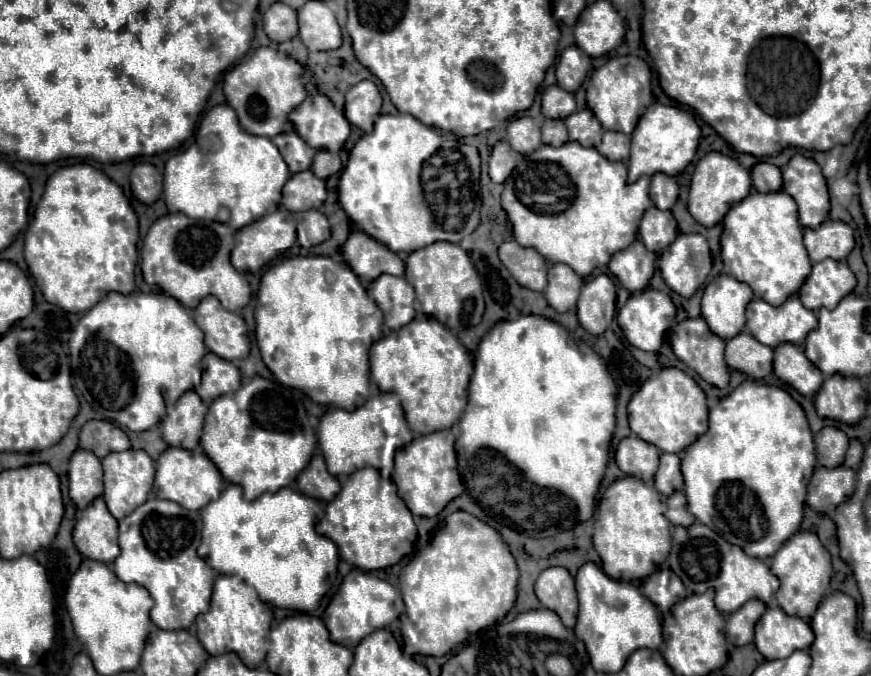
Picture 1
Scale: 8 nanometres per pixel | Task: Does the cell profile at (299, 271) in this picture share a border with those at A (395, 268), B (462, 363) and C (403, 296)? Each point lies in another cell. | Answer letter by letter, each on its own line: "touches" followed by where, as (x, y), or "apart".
A: touches (352, 271)
B: touches (369, 357)
C: touches (376, 304)

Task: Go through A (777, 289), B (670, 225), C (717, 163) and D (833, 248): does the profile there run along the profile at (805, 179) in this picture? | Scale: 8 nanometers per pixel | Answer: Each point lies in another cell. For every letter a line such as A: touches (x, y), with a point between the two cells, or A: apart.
A: touches (796, 206)
B: apart
C: apart
D: touches (817, 226)

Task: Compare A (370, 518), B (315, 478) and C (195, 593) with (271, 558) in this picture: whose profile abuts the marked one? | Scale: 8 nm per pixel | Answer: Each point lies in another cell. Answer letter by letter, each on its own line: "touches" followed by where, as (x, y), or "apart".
A: touches (327, 537)
B: touches (306, 495)
C: touches (199, 544)

